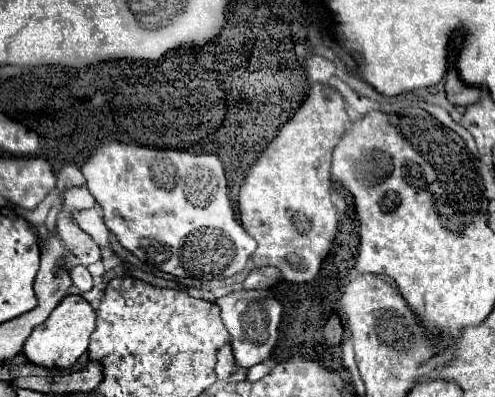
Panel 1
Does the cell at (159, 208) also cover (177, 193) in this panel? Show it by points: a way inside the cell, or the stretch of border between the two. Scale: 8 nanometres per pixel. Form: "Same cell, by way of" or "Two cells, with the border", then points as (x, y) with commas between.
Same cell, by way of (168, 203)

